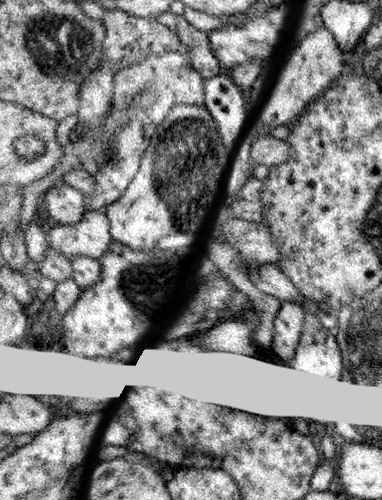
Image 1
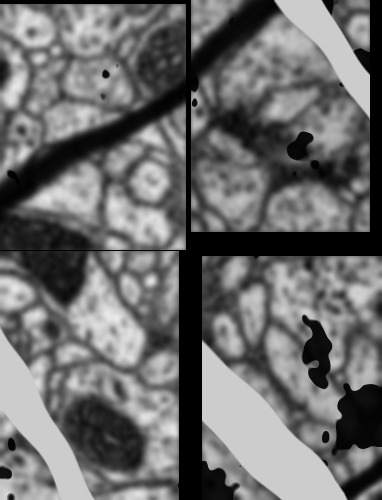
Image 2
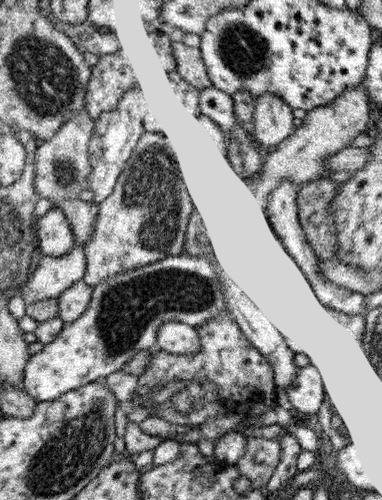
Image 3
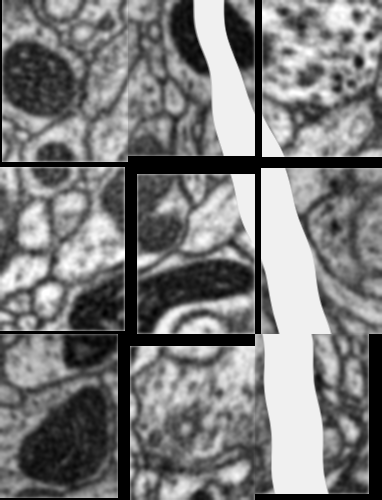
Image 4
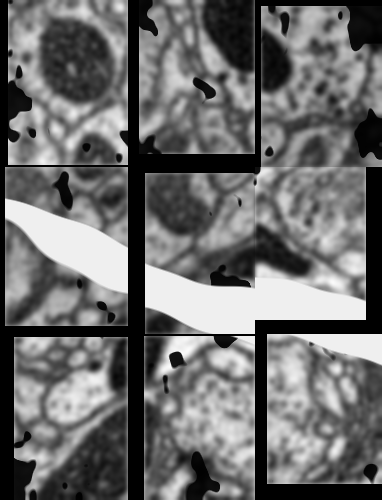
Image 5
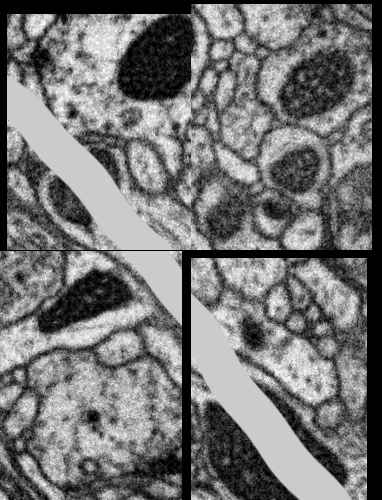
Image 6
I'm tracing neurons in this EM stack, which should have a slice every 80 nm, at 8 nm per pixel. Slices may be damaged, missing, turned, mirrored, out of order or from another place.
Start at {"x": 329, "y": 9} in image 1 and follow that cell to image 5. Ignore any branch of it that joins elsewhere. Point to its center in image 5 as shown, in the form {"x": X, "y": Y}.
{"x": 380, "y": 98}

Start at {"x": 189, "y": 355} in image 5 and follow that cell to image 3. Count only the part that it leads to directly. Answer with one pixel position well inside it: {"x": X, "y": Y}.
{"x": 124, "y": 320}

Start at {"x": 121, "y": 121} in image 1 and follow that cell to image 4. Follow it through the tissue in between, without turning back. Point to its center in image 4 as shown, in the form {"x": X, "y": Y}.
{"x": 141, "y": 95}

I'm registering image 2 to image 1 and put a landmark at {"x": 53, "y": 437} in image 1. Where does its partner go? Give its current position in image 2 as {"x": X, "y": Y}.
{"x": 139, "y": 390}

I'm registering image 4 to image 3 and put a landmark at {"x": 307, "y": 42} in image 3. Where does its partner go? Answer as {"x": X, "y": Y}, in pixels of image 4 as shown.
{"x": 308, "y": 26}

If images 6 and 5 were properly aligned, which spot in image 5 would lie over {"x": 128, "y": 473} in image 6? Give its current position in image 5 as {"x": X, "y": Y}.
{"x": 238, "y": 489}

